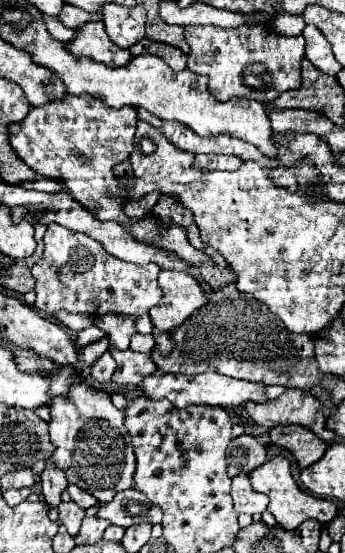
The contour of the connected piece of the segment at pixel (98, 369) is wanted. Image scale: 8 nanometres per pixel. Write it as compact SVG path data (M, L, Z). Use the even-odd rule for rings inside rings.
M103 353L93 365L91 365L91 377L97 381L97 383L109 383L111 377L115 373L115 359L109 355L109 353Z

